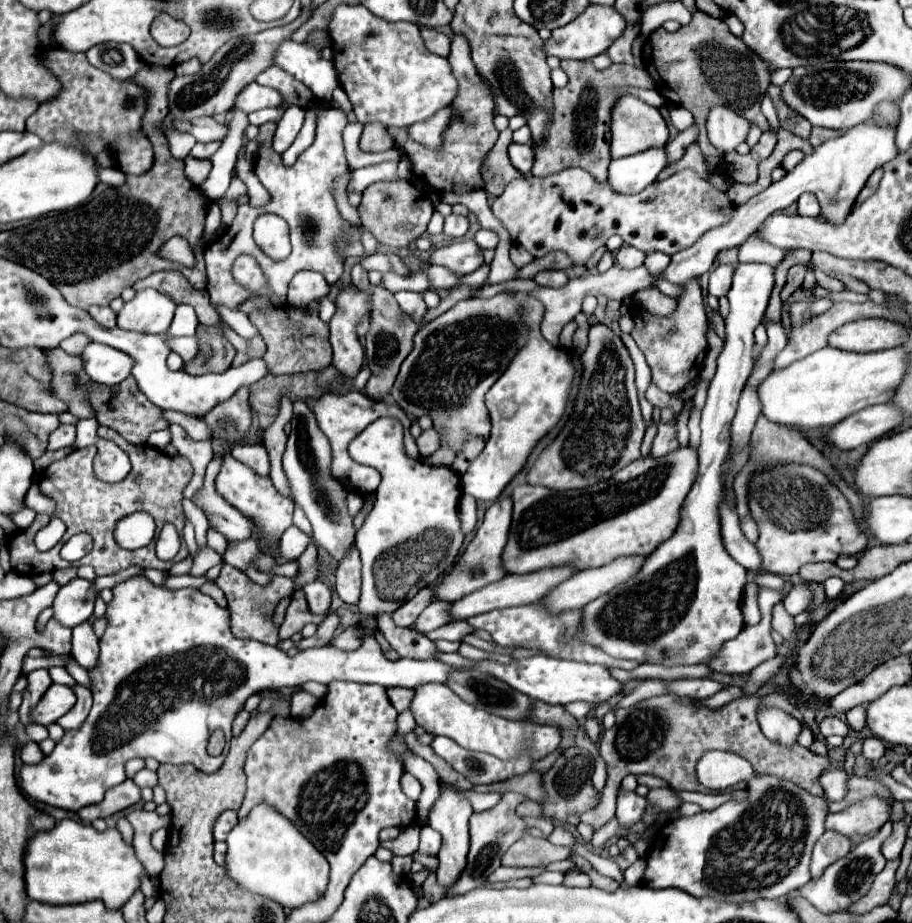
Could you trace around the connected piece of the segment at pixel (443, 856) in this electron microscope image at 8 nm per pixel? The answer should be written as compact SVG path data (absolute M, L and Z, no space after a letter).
M441 787L441 797L429 813L429 827L437 829L443 837L441 849L437 853L439 867L437 867L435 873L437 873L437 883L445 889L455 885L455 881L459 879L461 871L467 865L467 851L469 851L469 825L467 825L467 821L469 821L469 817L471 817L471 805L469 805L467 797L459 791Z

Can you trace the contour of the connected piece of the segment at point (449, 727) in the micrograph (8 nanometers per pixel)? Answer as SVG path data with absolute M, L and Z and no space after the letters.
M425 683L415 687L415 697L411 701L411 713L427 733L445 735L471 751L485 751L499 759L513 759L521 749L527 751L533 759L543 759L553 753L561 741L561 731L557 727L543 727L537 723L511 723L503 717L493 717L483 709L477 709L461 701L447 685L443 683Z

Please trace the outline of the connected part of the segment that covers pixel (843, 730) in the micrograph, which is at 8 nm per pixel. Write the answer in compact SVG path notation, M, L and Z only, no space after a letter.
M825 717L819 727L821 727L821 735L823 735L823 737L829 737L829 735L847 737L847 735L851 733L849 725L847 725L841 717Z

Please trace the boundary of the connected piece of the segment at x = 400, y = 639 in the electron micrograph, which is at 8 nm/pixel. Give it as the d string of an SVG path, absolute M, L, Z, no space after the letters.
M377 613L375 617L377 617L377 629L385 635L389 645L401 657L411 657L411 659L433 659L435 657L437 647L425 635L413 629L397 627L389 613Z

